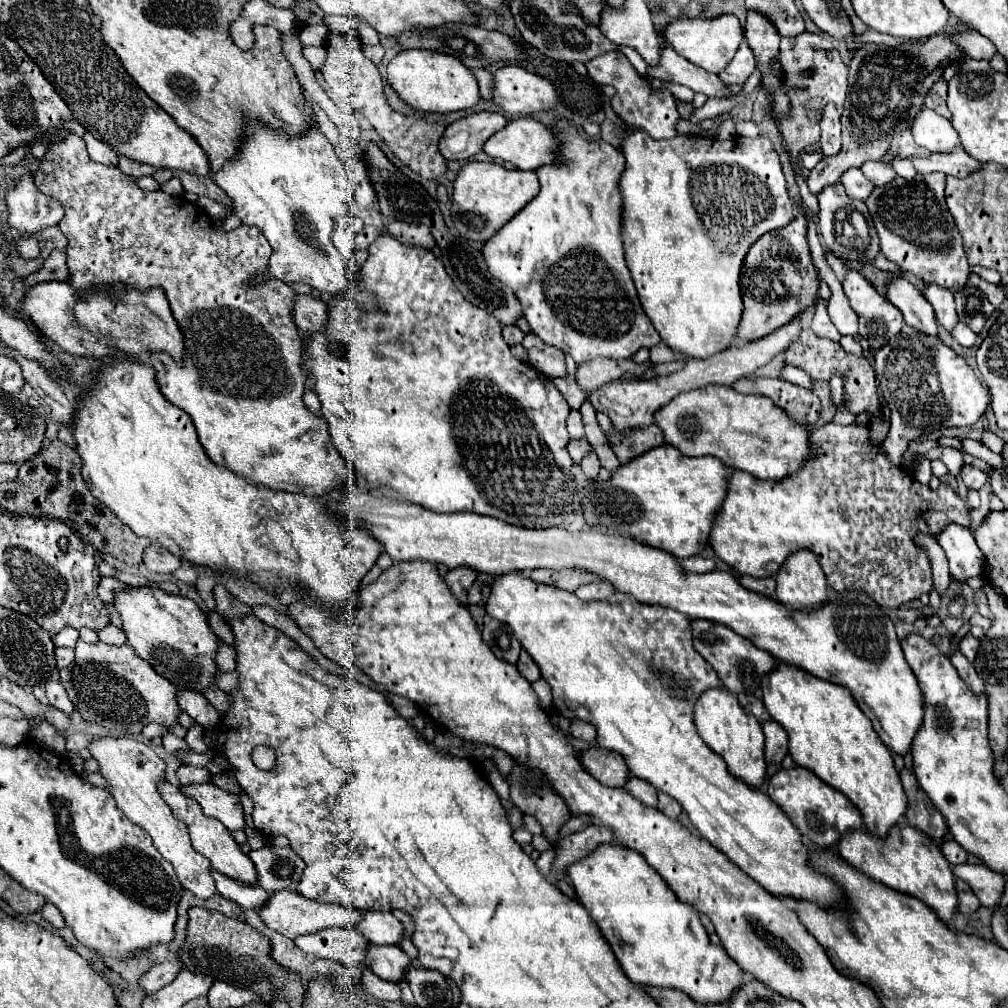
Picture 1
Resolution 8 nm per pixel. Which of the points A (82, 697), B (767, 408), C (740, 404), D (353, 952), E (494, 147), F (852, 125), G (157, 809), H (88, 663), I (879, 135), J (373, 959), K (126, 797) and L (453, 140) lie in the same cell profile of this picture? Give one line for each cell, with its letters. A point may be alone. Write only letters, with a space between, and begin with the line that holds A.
A H
B C
D
E
F I
G K
J
L

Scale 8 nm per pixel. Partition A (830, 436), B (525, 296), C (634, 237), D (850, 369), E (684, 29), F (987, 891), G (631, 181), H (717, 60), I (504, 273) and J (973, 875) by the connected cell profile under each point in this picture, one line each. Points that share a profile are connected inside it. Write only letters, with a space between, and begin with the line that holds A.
A
B I
C G
D
E H
F J

